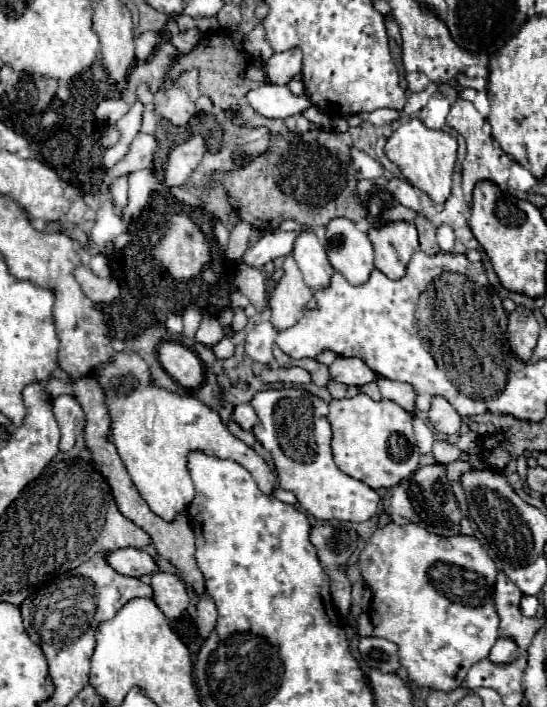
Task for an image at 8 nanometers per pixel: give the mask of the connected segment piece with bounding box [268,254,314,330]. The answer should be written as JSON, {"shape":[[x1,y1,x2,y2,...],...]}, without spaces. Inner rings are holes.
{"shape":[[292,254,286,256,282,268,284,268,284,276,282,276,282,280,278,282,278,286,274,288,274,292,268,300,270,322,278,330,286,330,286,328,294,326,302,318,306,304,314,294,304,284,302,274,300,274]]}

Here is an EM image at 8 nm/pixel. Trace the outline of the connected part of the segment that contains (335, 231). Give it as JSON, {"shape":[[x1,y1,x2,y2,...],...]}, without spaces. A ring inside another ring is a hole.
{"shape":[[334,218,326,226,324,240,328,260,336,272,340,272,350,284,360,286,370,278,374,270,372,242,366,232,360,232,348,218]]}

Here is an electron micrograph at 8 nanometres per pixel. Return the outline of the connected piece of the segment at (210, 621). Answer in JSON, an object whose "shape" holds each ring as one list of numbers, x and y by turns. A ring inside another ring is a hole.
{"shape":[[202,596,198,600,198,618,196,618,198,632,202,638,208,638,208,634,216,628,216,618,218,618,218,612,216,612,214,600,208,596]]}

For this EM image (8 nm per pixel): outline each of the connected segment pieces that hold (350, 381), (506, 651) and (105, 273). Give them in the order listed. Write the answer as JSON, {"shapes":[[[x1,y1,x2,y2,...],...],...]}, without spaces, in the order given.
{"shapes":[[[338,356,334,364,330,364,330,378,346,386,364,386,368,382,374,382,376,374,360,358]],[[500,636,500,638,496,640,496,644,492,646,492,650,490,650,490,654,488,654,488,658,490,658,494,664,498,664,498,666,510,664,510,662,514,662,518,656,520,656,520,652,518,652,516,642,514,642,512,638,504,638,504,636]],[[104,254,92,256,92,260,90,260,90,270,92,270,96,276,100,276,100,278,108,278,108,276,112,274,110,262,108,262,108,258,106,258]]]}

